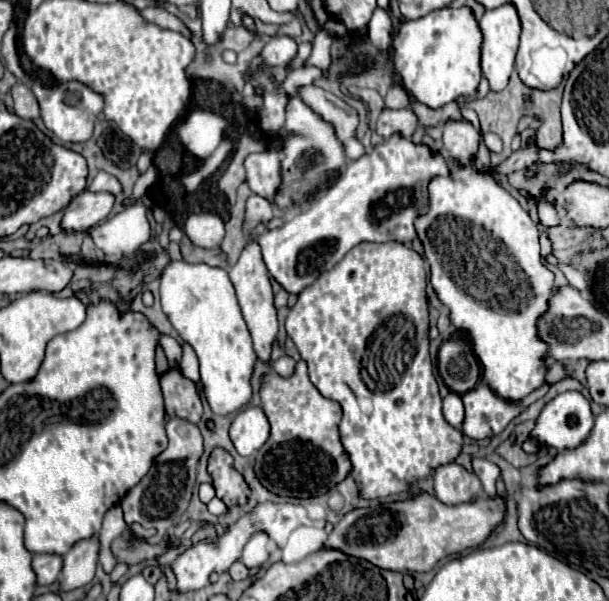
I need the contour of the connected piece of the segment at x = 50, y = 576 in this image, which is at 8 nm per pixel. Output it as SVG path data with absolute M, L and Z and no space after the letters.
M55 553L33 555L33 569L37 573L37 585L51 585L59 579L63 571L63 557Z

